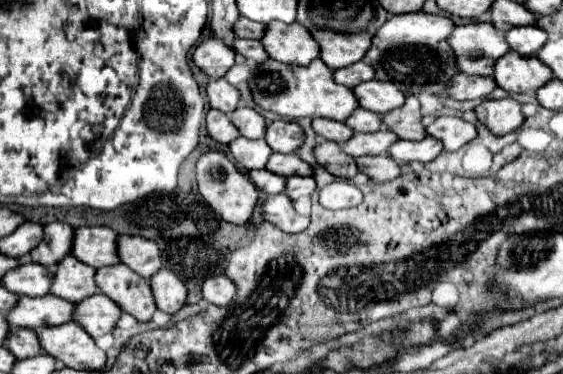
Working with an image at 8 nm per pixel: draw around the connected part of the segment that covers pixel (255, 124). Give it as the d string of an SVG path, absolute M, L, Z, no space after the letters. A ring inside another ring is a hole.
M238 107L228 117L236 125L240 135L244 135L248 139L262 139L264 137L266 121L258 111L254 111L250 107Z

